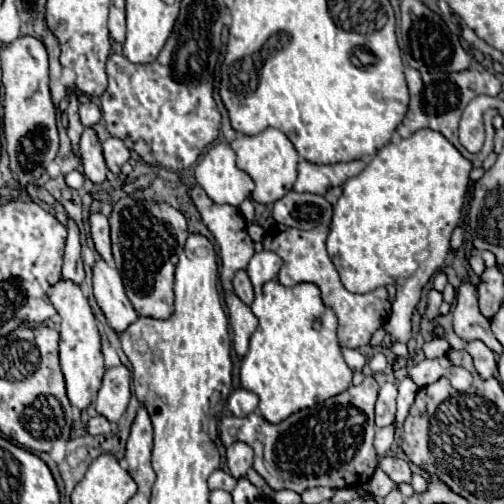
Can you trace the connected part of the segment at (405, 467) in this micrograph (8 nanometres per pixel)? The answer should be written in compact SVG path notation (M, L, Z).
M386 456L380 460L380 468L396 482L396 484L410 484L412 480L412 470L410 470L410 464L402 458L394 458L394 456Z

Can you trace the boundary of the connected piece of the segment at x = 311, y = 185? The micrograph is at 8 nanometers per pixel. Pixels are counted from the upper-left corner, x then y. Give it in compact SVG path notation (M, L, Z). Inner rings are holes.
M302 160L298 164L298 180L294 184L296 192L312 192L312 194L326 194L334 186L342 186L348 178L358 176L364 170L362 160L352 160L346 164L334 166L318 166L312 162Z

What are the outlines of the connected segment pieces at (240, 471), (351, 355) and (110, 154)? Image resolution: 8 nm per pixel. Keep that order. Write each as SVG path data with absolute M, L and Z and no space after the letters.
M236 442L232 446L226 448L226 458L228 458L228 468L230 474L240 480L246 476L246 472L252 468L252 460L254 460L254 452L248 444L244 442Z
M342 346L342 354L344 354L346 364L348 364L354 372L360 372L360 370L366 366L366 358L364 358L358 350L352 350L352 348Z
M108 138L108 140L104 140L102 142L102 152L104 152L104 158L106 158L108 168L114 174L120 174L120 168L130 158L130 150L126 148L126 144L120 138Z

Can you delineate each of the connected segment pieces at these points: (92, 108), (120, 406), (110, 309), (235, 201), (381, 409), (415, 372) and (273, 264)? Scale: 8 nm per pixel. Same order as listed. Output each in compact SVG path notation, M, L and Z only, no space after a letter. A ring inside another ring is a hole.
M94 102L82 104L80 110L78 110L78 114L80 114L80 122L82 122L86 128L92 128L92 126L98 124L100 118L102 118L100 108L98 108L98 104L94 104Z
M124 366L110 368L104 374L102 388L96 396L96 412L104 416L108 422L116 424L126 412L130 400L130 372Z
M98 260L92 268L94 272L94 298L106 316L110 328L116 334L122 334L132 322L138 320L136 310L132 308L120 274L116 268L110 268L104 260Z
M214 144L194 168L196 182L216 204L240 206L254 190L252 178L238 170L230 144Z
M384 384L380 388L378 402L376 402L376 426L378 428L384 428L384 426L394 422L396 396L398 396L398 390L396 390L394 384Z
M442 356L442 358L436 358L436 360L424 360L424 362L412 364L408 368L408 372L410 372L408 376L414 380L414 384L418 388L424 388L424 386L434 384L442 376L448 376L452 370L454 370L454 364L446 356Z
M262 250L262 252L258 252L258 254L252 256L252 260L250 260L246 272L248 272L248 276L250 276L254 288L260 288L260 286L264 286L266 282L274 280L274 278L278 276L280 268L282 268L280 256L276 256L274 252Z

